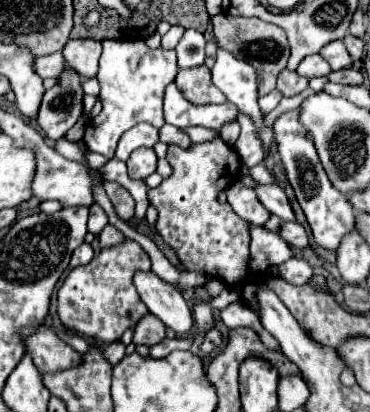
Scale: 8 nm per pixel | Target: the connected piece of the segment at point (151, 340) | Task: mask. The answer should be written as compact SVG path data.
M145 315L139 323L137 323L137 327L135 327L135 335L133 335L133 343L135 345L147 345L147 347L151 347L151 345L155 345L155 343L159 343L159 341L163 341L163 337L165 337L165 325L159 321L159 319L155 319L155 315Z

